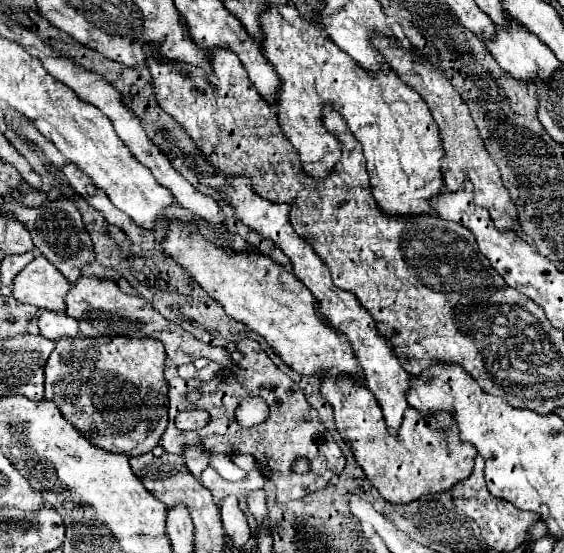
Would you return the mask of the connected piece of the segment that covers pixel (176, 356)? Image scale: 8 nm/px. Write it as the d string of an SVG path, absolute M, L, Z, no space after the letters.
M82 276L72 286L72 290L66 294L66 314L76 318L80 324L82 336L130 336L130 338L156 338L164 344L168 358L174 366L194 362L200 356L216 358L216 354L222 354L222 360L228 362L226 350L212 350L212 346L200 342L190 332L186 332L176 322L166 320L146 298L124 294L120 286L114 280L102 280L92 276Z

